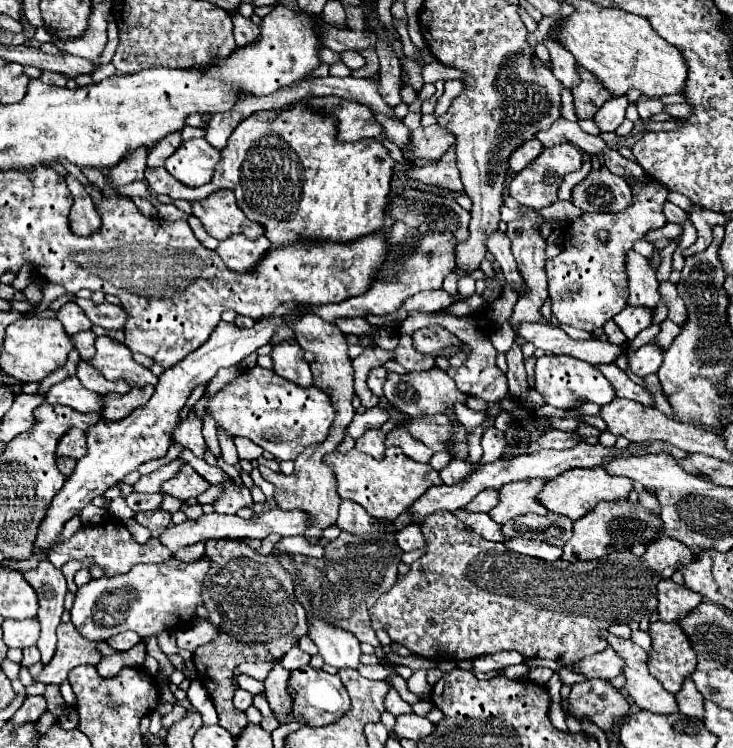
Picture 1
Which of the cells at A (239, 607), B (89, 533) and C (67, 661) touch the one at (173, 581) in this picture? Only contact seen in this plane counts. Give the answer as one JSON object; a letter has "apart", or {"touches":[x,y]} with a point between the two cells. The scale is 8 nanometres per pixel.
{"A":{"touches":[204,577]},"B":{"touches":[136,565]},"C":{"touches":[81,634]}}

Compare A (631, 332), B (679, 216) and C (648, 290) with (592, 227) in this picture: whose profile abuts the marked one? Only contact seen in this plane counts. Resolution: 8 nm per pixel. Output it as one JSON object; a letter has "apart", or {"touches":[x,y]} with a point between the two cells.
{"A":{"touches":[620,311]},"B":{"touches":[662,212]},"C":{"touches":[626,276]}}

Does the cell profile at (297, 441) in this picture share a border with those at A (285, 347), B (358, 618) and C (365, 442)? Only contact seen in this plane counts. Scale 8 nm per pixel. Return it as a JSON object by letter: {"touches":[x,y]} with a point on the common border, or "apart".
{"A":{"touches":[289,380]},"B":"apart","C":"apart"}

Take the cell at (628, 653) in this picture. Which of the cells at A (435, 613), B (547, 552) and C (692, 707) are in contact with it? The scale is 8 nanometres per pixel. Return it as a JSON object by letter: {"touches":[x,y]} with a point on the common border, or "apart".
{"A":{"touches":[602,637]},"B":"apart","C":{"touches":[676,702]}}

